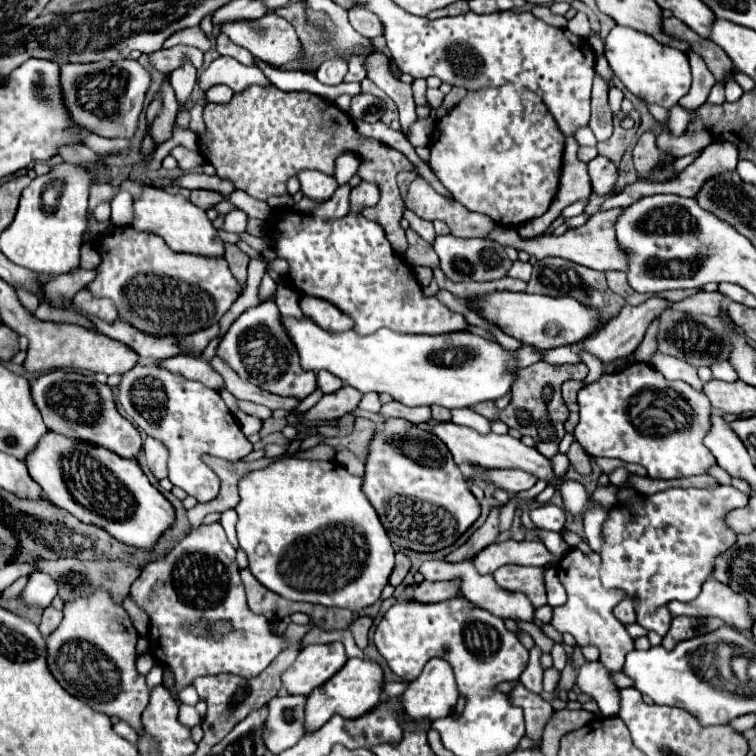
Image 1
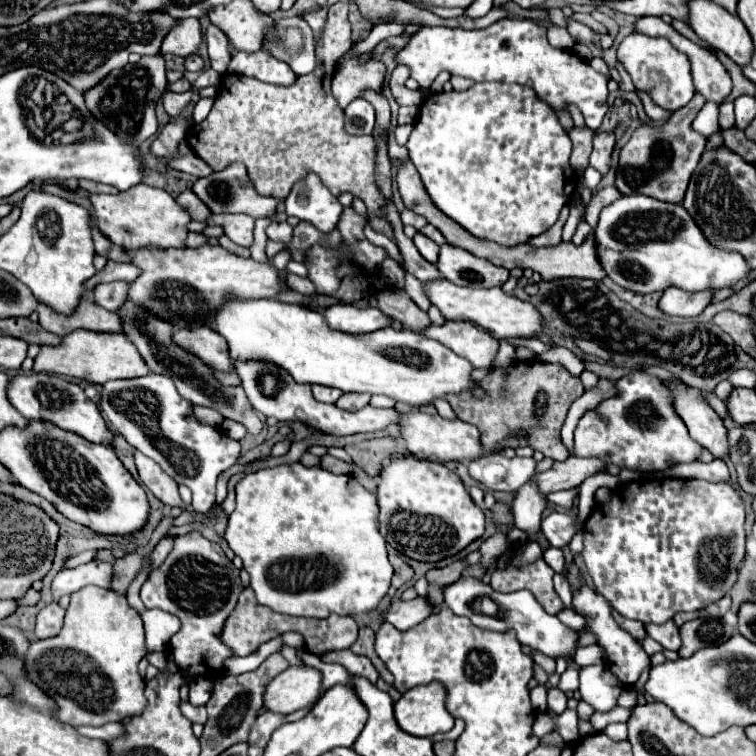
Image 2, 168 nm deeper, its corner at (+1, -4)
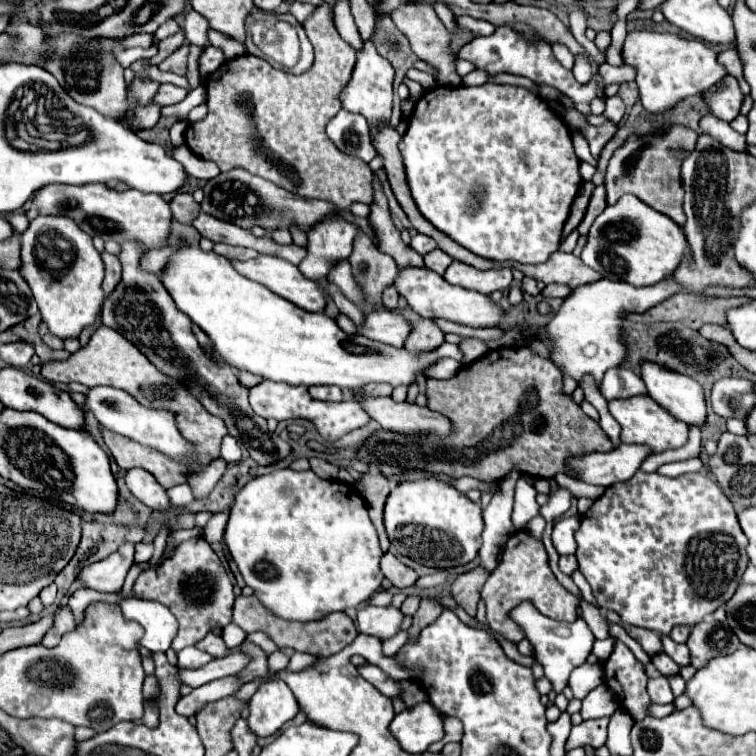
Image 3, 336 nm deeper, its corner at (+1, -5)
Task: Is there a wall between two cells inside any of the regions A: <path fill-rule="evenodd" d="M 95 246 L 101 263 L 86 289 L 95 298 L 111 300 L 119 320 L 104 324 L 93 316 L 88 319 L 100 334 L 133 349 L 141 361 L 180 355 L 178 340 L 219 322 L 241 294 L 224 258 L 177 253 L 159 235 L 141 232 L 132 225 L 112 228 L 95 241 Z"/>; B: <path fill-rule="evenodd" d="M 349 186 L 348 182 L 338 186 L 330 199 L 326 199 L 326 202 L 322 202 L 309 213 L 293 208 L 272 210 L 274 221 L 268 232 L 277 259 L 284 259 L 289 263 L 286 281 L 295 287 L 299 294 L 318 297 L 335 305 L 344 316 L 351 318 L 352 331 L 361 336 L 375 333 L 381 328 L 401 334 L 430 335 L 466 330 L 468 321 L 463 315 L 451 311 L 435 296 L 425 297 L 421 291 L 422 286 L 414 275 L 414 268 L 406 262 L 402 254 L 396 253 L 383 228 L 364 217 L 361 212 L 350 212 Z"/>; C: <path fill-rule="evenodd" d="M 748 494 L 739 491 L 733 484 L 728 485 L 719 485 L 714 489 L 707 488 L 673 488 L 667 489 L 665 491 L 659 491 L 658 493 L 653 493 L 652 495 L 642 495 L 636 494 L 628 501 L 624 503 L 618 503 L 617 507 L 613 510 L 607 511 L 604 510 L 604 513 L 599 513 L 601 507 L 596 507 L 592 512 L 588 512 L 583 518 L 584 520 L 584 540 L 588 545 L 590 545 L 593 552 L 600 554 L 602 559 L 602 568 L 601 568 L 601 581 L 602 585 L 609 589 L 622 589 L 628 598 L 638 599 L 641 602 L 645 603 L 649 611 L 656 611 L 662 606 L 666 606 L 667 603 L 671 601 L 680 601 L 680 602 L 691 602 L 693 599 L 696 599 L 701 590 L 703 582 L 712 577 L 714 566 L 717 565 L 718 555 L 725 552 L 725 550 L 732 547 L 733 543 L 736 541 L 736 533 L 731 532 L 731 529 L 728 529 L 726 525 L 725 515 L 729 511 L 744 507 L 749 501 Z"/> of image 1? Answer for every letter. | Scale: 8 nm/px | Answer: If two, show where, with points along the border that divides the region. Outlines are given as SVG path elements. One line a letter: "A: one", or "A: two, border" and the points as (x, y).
A: two, border (119, 320), (123, 320), (148, 335), (173, 335), (178, 339)
B: two, border (349, 212), (342, 216), (331, 218), (322, 218), (309, 214)
C: two, border (608, 511), (606, 519), (602, 523), (604, 542), (600, 553)

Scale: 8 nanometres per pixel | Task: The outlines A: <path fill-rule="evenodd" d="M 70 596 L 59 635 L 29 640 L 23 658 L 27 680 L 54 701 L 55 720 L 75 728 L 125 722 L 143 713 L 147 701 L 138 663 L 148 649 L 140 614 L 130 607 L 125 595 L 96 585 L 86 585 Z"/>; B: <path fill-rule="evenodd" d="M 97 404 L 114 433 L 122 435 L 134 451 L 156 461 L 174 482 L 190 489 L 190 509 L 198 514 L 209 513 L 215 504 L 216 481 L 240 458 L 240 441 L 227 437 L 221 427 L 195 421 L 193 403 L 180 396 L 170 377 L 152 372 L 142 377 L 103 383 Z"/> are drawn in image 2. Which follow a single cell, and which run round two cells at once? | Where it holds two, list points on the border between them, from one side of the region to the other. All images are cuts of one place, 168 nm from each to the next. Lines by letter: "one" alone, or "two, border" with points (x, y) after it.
A: one
B: one

